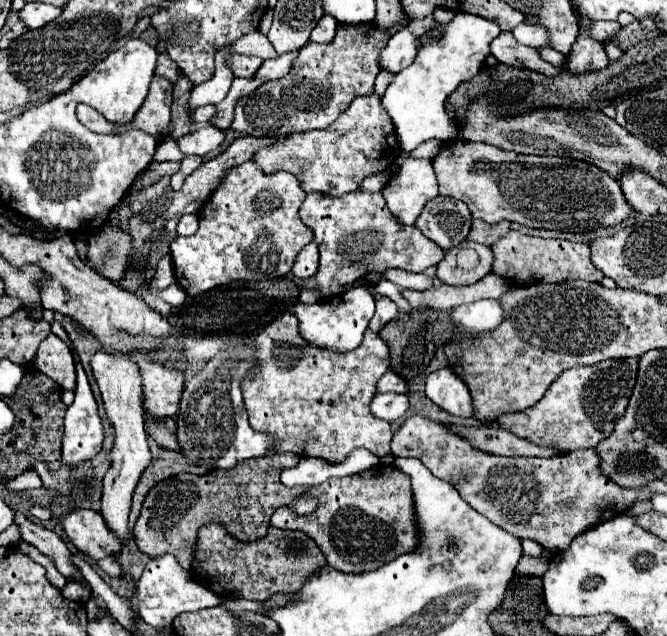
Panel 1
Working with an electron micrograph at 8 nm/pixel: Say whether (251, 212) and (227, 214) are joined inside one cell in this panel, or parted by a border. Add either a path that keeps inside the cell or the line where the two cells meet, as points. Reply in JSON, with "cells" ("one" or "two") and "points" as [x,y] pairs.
{"cells":"one","points":[[234,222]]}

